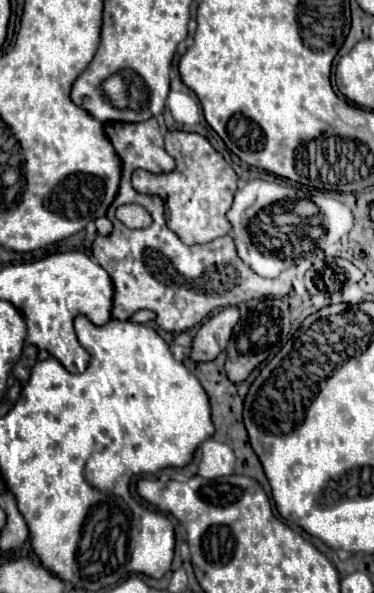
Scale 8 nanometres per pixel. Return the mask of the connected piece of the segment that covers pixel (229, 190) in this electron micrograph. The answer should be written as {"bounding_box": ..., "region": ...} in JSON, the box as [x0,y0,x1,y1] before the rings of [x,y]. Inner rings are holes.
{"bounding_box":[133,131,237,245],"region":[[[167,131],[165,149],[175,159],[175,169],[161,175],[149,175],[147,171],[133,173],[133,187],[139,193],[157,195],[165,201],[167,225],[179,235],[185,245],[209,243],[231,231],[227,211],[237,191],[237,175],[231,165],[211,147],[211,143],[199,133]]]}

